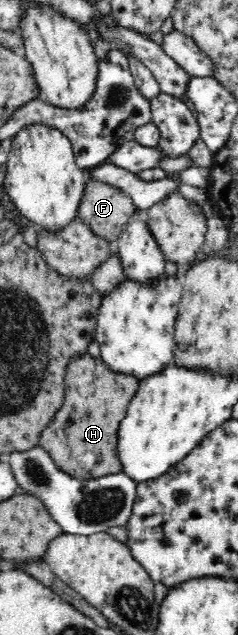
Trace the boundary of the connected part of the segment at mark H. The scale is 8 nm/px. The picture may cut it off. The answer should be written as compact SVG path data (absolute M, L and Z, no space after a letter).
M88 352L78 354L70 360L65 375L64 403L54 416L54 420L50 422L50 426L40 436L40 446L52 457L58 469L86 482L108 474L123 472L122 462L118 459L118 428L139 388L139 381L134 376L112 371L101 356L94 358Z

